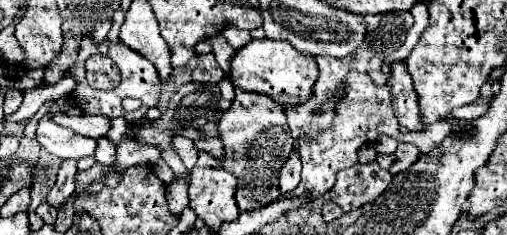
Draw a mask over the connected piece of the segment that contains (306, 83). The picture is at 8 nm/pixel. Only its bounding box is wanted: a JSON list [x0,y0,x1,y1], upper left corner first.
[230,40,318,108]

